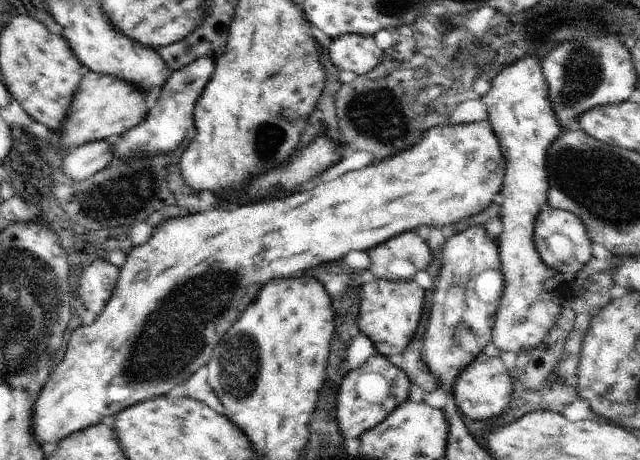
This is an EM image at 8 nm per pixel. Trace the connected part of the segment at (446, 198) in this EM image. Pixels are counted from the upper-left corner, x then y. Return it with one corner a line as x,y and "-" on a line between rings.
488,119
470,124
451,124
447,122
431,128
431,131
425,132
423,139
413,149
407,149
407,151
403,151
399,155
387,157
379,165
369,165
369,167
359,169
359,171
349,171
349,173
345,173
345,175
341,175
341,177
337,177
337,179
333,179
329,183
321,183
321,185
313,187
311,191
297,193
297,195
291,195
291,197
281,199
281,201
265,201
265,203
257,203
257,205
237,207
235,211
211,209
207,213
187,215
187,217
181,217
181,219
169,219
169,221
165,221
161,225
157,224
151,239
147,243
140,246
127,247
126,261
123,267
120,268
114,289
115,293
112,293
111,299
107,302
105,309
103,309
103,313
98,315
91,325
82,325
72,332
69,349
66,351
67,355
65,355
63,363
49,377
49,381
40,391
39,397
35,402
33,425
35,425
37,441
47,443
47,441
55,441
56,439
62,440
73,432
101,422
101,419
107,417
107,415
117,415
131,405
159,397
159,395
166,395
173,387
185,383
199,367
209,363
213,347
221,341
221,337
227,333
227,329
239,319
241,311
255,299
255,295
259,291
259,283
265,285
267,281
271,281
275,277
277,279
279,277
291,277
297,271
307,271
307,269
319,267
323,263
337,261
337,259
345,257
349,251
367,251
371,247
377,247
377,245
389,241
395,235
401,235
405,231
413,231
413,229
417,229
421,225
431,225
431,227
439,225
439,227
443,227
443,225
455,225
461,219
469,219
471,215
474,216
477,213
481,213
481,211
485,211
493,203
493,197
500,193
503,187
505,172
505,158
503,157
499,140

